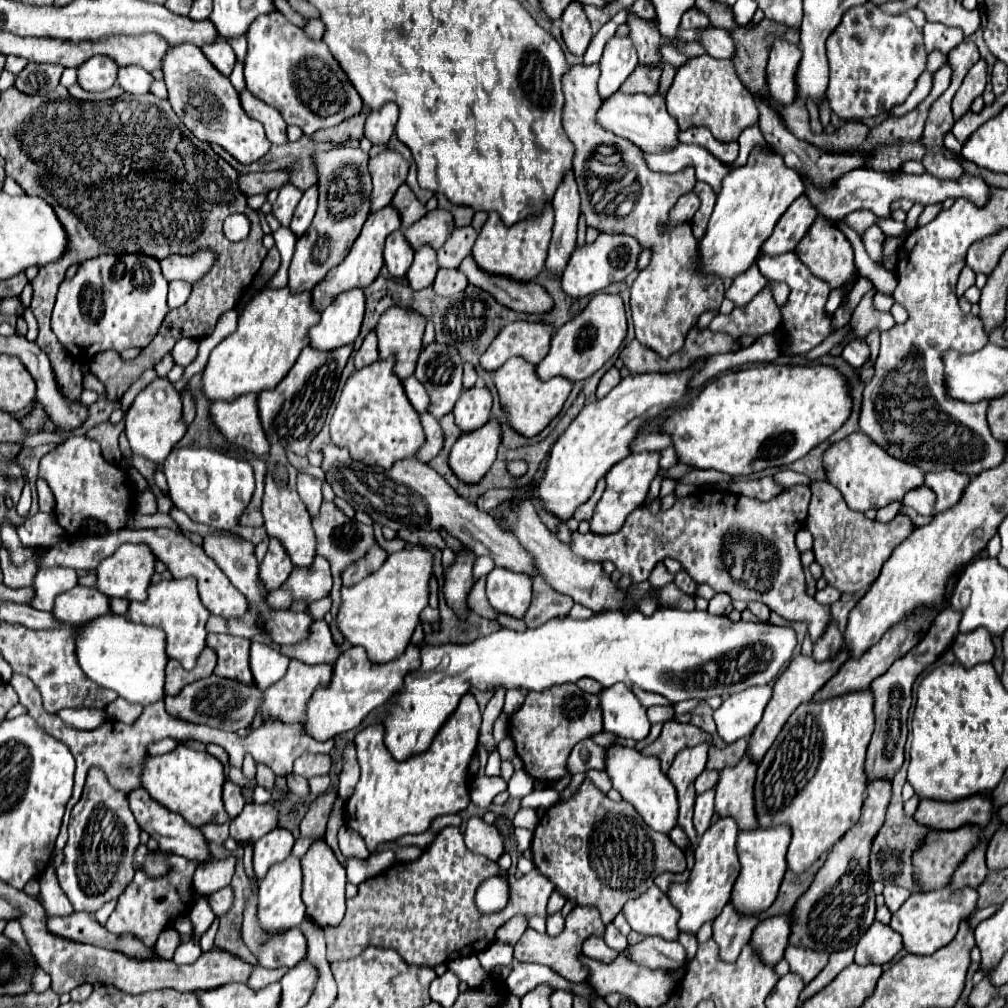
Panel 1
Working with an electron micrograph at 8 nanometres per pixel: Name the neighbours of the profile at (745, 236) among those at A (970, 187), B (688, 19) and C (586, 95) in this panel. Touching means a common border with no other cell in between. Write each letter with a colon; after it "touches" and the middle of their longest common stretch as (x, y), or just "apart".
A: touches (804, 187)
B: apart
C: touches (697, 265)

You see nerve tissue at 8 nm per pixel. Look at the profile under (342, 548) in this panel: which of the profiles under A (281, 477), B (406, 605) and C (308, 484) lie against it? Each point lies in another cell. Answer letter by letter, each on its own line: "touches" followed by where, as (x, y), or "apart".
A: touches (314, 534)
B: touches (336, 617)
C: touches (318, 510)

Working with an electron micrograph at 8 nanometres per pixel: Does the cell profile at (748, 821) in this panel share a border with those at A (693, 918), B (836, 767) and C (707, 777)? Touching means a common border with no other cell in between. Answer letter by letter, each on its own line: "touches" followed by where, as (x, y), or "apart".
A: touches (734, 819)
B: touches (753, 796)
C: touches (717, 781)

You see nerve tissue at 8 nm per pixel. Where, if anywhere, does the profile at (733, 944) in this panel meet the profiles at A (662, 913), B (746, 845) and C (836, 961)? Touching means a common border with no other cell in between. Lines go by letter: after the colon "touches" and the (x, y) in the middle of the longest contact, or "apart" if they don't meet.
A: apart
B: touches (743, 911)
C: apart

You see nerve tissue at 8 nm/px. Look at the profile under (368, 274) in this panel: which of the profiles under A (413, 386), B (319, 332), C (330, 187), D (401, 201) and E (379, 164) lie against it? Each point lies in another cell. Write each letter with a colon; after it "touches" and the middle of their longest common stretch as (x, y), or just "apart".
A: apart
B: touches (340, 293)
C: touches (346, 254)
D: touches (399, 214)
E: touches (380, 209)

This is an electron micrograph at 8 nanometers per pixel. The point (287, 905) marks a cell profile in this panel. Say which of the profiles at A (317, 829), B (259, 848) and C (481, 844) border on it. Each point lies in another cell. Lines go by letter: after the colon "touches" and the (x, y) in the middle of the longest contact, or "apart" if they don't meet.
A: apart
B: touches (273, 865)
C: apart

